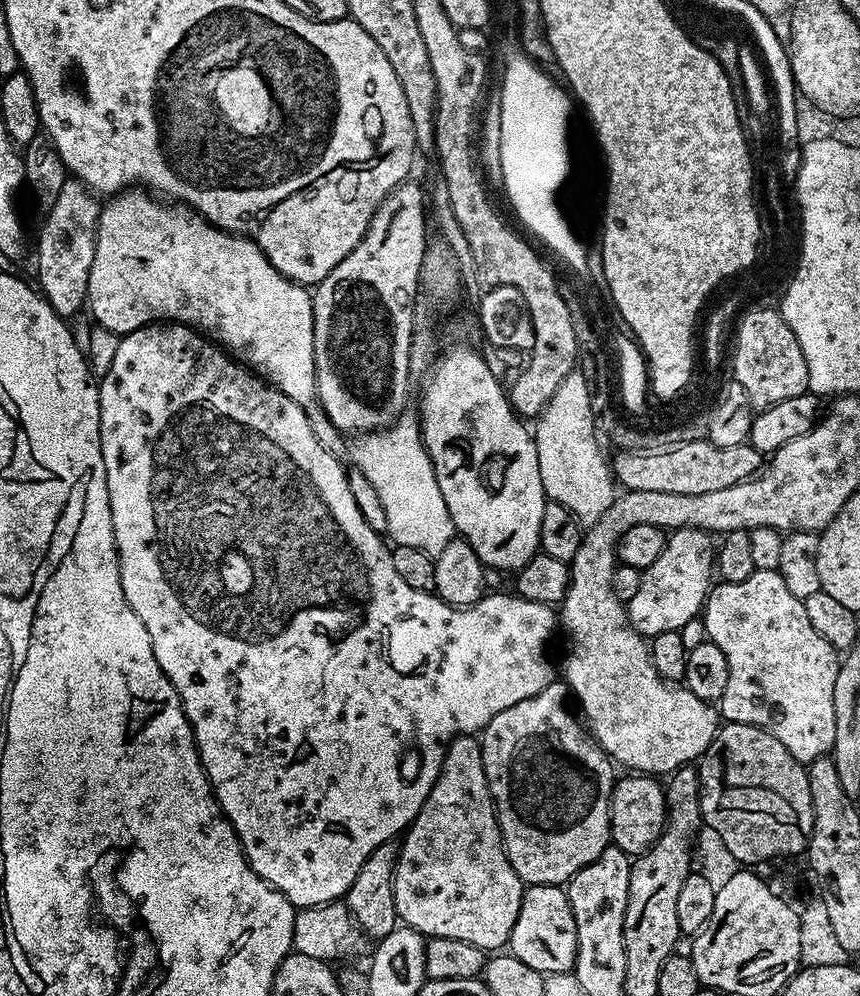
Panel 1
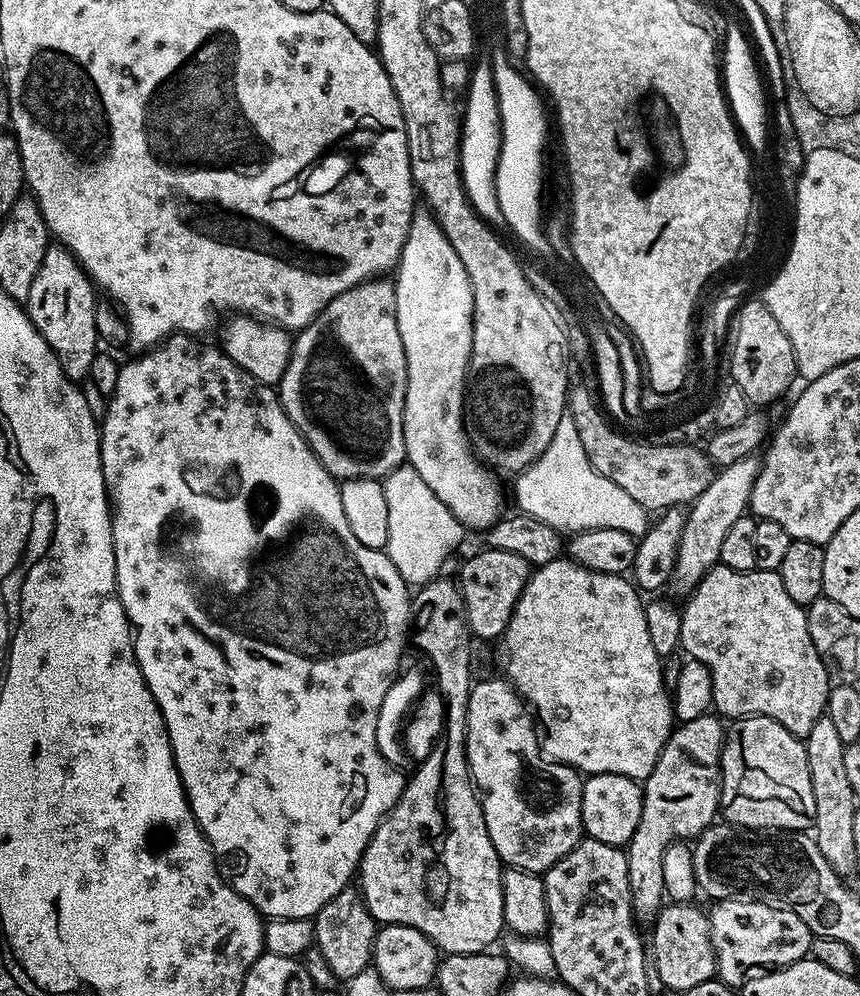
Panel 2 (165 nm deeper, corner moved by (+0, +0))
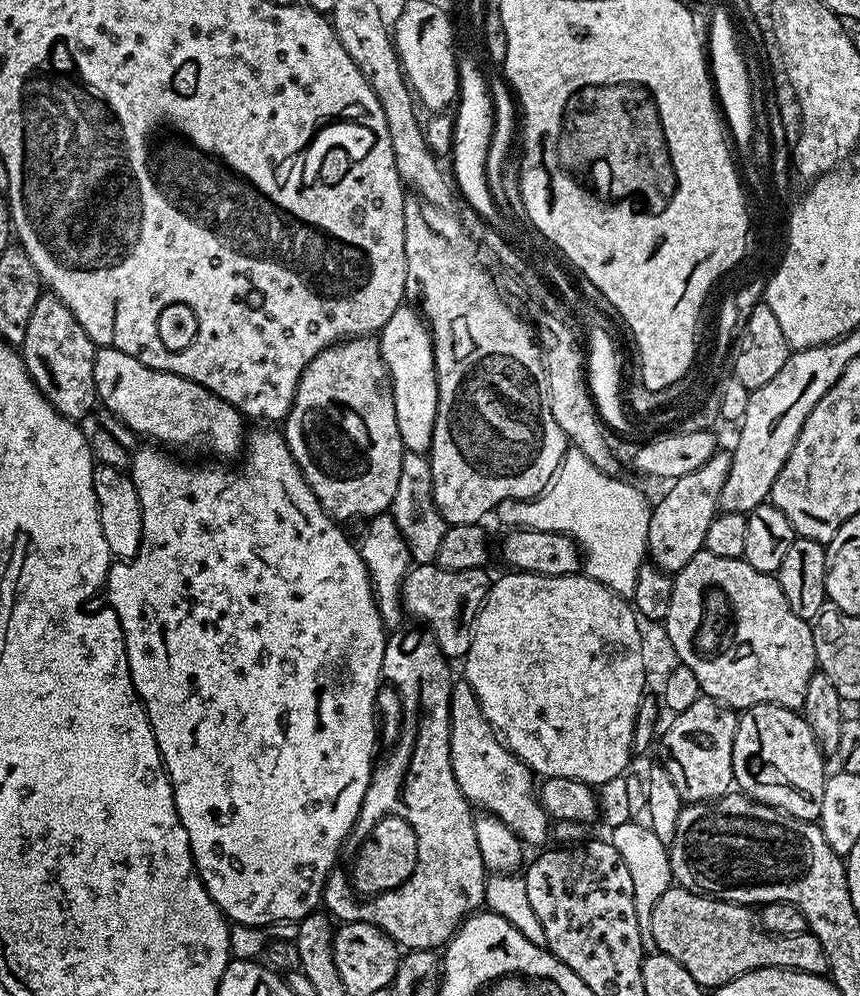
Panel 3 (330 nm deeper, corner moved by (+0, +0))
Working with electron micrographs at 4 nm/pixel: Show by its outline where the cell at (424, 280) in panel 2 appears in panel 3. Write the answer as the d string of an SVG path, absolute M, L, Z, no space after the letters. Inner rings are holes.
M401 306L386 322L386 326L378 333L380 352L384 356L384 364L388 367L388 375L392 378L392 393L394 394L394 414L398 418L398 430L405 449L427 453L432 447L434 434L434 418L438 414L438 382L434 366L434 350L432 349L432 334L421 313L415 307Z

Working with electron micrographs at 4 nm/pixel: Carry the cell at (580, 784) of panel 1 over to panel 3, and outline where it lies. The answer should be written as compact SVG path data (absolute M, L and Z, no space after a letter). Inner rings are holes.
M460 678L453 683L452 686L452 701L450 702L450 762L452 763L452 769L454 770L454 778L458 782L458 786L462 790L462 794L468 799L469 804L472 805L473 809L479 810L481 813L498 818L502 822L506 822L506 826L510 826L510 830L514 830L514 834L520 837L521 841L525 845L531 846L531 844L540 844L545 839L546 841L550 836L550 817L546 814L546 810L540 804L540 797L534 791L534 784L532 788L532 780L534 781L534 773L532 769L527 768L525 764L511 752L506 745L504 745L503 739L498 735L495 728L492 727L491 722L482 714L480 709L480 703L478 698L474 694L474 690L468 685L468 681Z

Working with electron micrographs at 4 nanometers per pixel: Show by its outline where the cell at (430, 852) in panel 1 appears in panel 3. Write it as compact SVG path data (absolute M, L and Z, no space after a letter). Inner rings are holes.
M427 630L420 631L408 632L405 636L392 634L384 641L380 675L387 683L389 680L396 687L404 717L400 720L400 737L397 738L388 761L381 768L379 765L372 773L366 798L362 798L362 810L350 834L344 839L343 847L345 853L355 853L358 846L374 830L374 826L378 825L380 819L384 816L397 816L404 818L417 835L417 865L414 866L412 876L406 878L396 889L364 899L361 899L350 887L349 877L344 872L342 874L340 870L334 870L329 874L327 884L324 885L322 904L337 921L373 924L384 931L390 939L396 941L401 949L440 950L469 916L481 911L488 876L482 862L482 854L478 851L474 809L462 794L450 762L450 714L452 713L450 702L454 675L452 676L451 670L448 669L450 667L448 657L442 654L432 633Z

